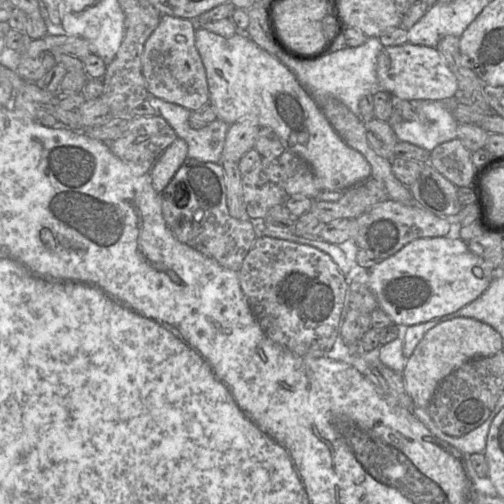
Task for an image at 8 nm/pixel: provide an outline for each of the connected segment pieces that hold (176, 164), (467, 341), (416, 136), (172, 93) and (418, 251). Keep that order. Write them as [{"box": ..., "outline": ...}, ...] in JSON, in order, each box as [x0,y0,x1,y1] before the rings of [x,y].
[{"box":[150,138,188,192],"outline":[[[177,138],[157,158],[150,169],[153,188],[162,192],[174,177],[180,166],[188,157],[188,146],[185,140]]]},{"box":[402,317,503,407],"outline":[[[468,317],[442,321],[426,332],[407,359],[402,377],[405,389],[416,407],[428,405],[440,382],[467,361],[492,356],[503,350],[501,335],[490,325]]]},{"box":[392,101,458,152],"outline":[[[421,101],[418,120],[401,121],[392,128],[399,141],[408,142],[431,152],[441,143],[457,138],[458,122],[446,102]]]},{"box":[142,15,209,112],"outline":[[[161,15],[156,29],[149,36],[142,54],[142,72],[149,93],[170,103],[180,105],[192,112],[209,103],[209,88],[206,71],[195,46],[195,31],[198,24],[194,20],[182,19],[170,15]]]},{"box":[368,237,496,326],"outline":[[[448,237],[413,240],[368,270],[369,287],[378,301],[378,307],[389,316],[393,324],[405,326],[425,323],[458,311],[481,296],[496,276],[496,270],[472,253],[465,241]]]}]

